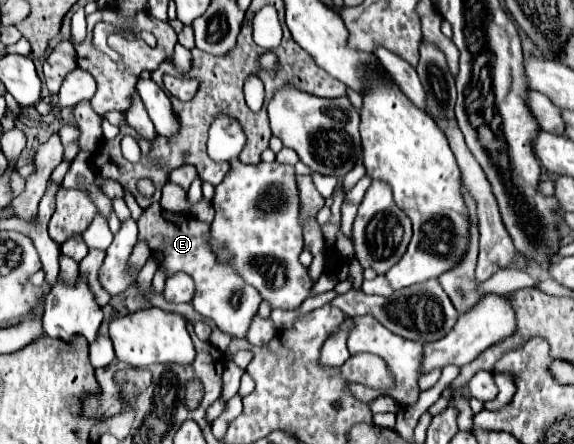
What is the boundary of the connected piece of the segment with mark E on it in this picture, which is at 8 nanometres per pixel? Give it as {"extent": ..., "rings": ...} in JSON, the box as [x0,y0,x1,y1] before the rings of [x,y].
{"extent":[138,203,260,339],"rings":[[[154,203],[148,209],[144,209],[144,215],[138,221],[138,231],[138,237],[148,241],[158,265],[166,269],[166,275],[184,271],[194,279],[196,291],[192,307],[200,315],[212,319],[218,325],[218,329],[230,335],[232,339],[246,339],[250,319],[254,319],[260,305],[260,295],[254,287],[246,285],[234,269],[216,263],[216,257],[206,241],[210,227],[198,219],[189,219],[185,214],[162,210],[158,203]]]}

